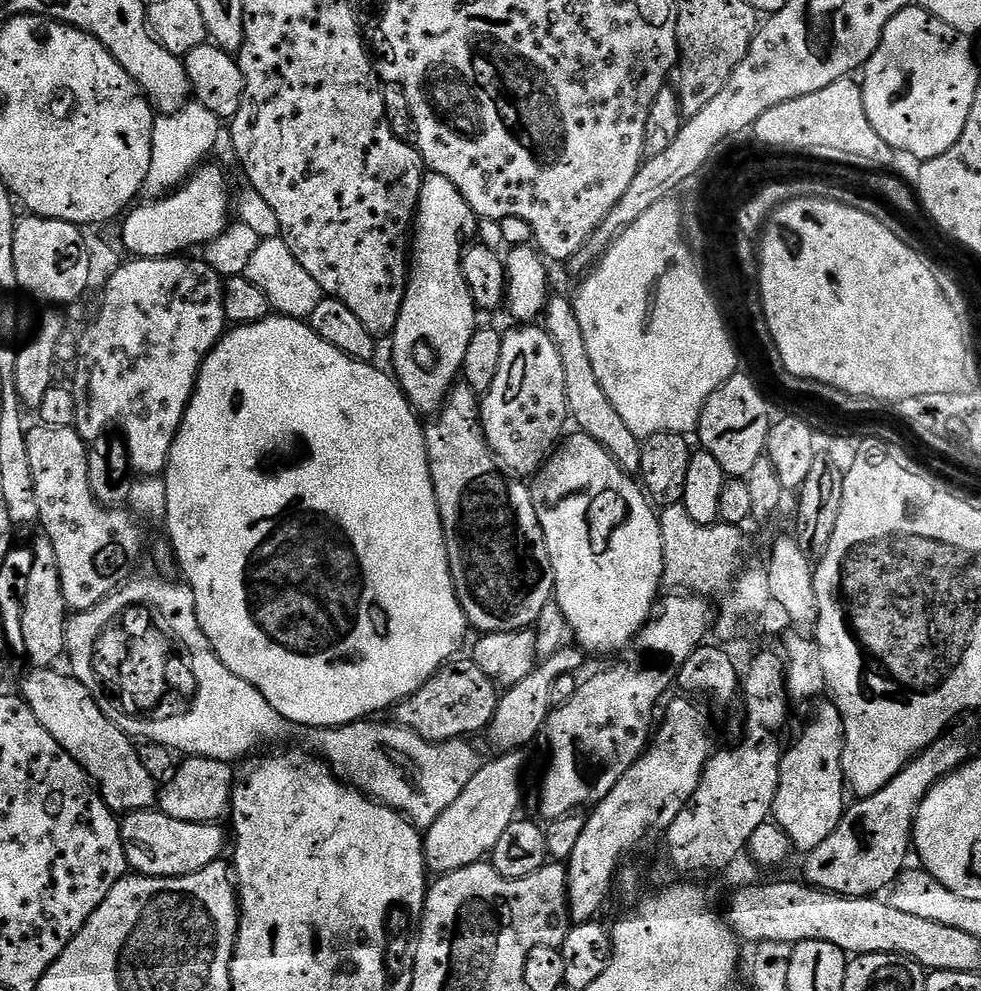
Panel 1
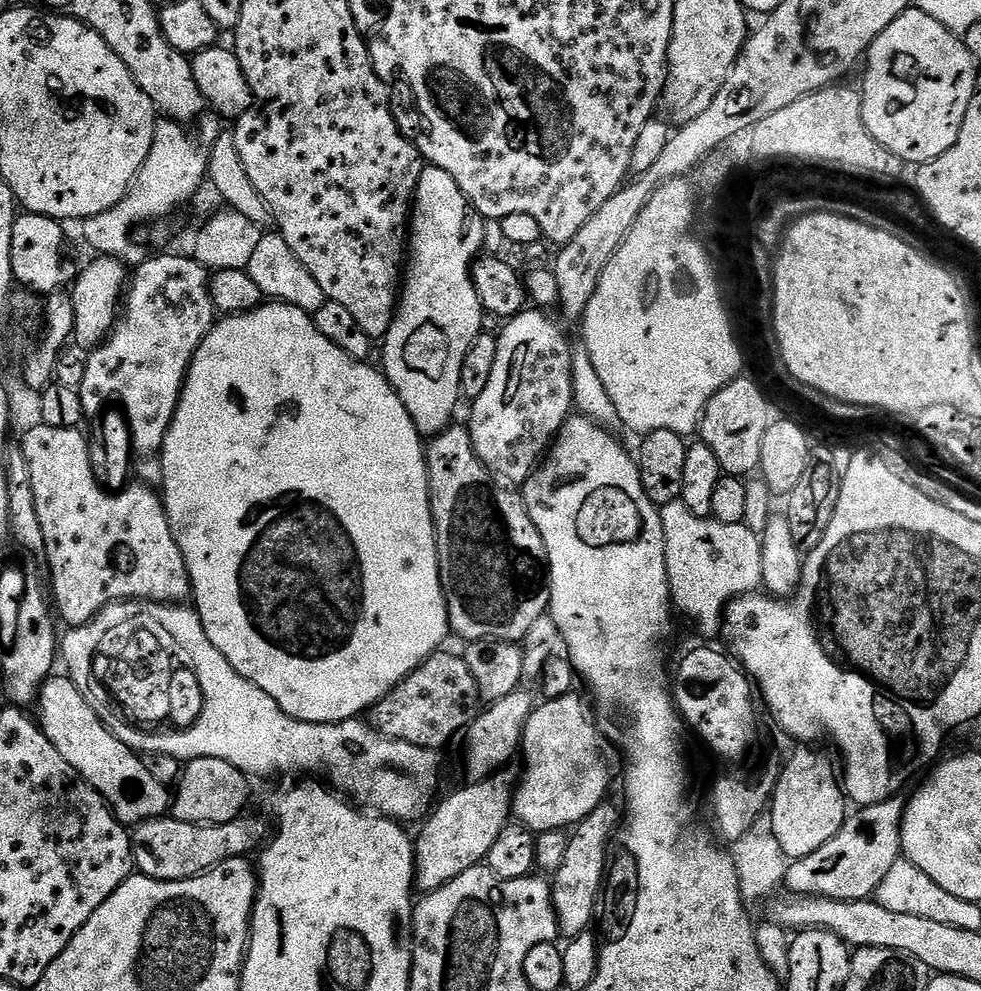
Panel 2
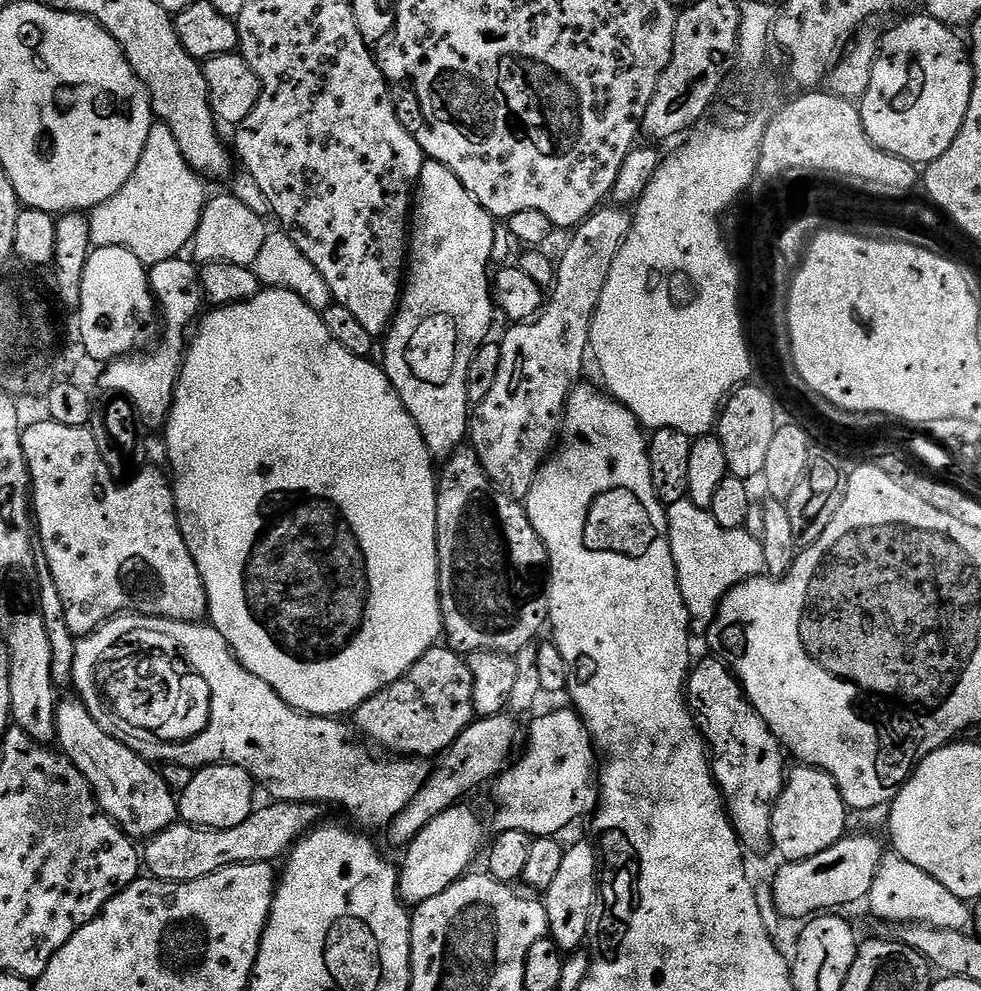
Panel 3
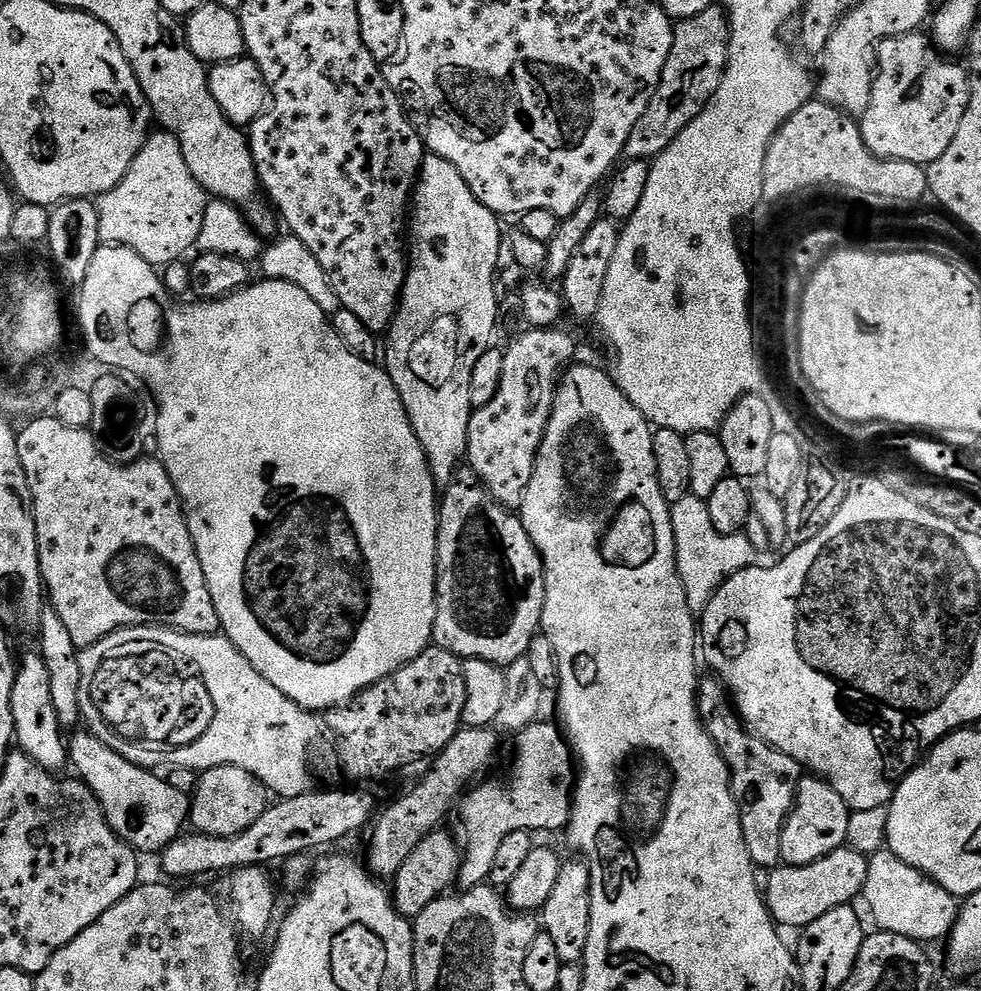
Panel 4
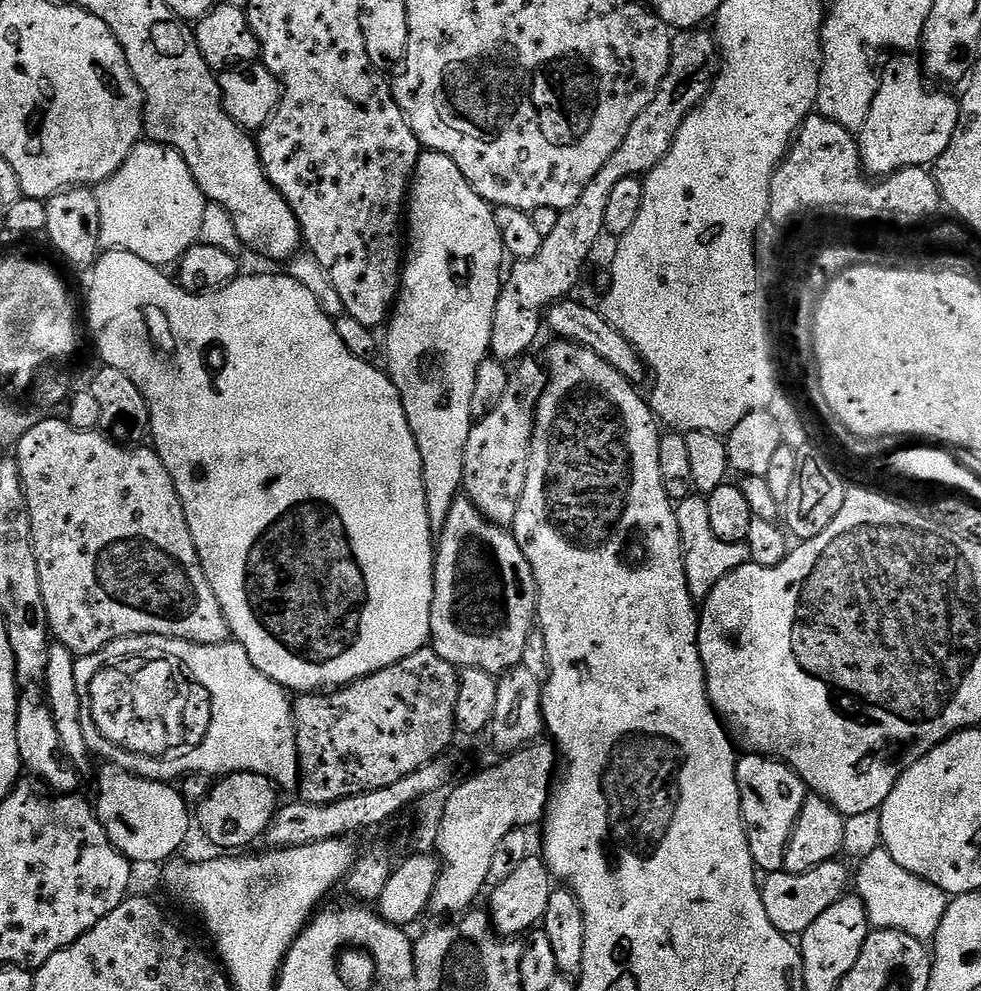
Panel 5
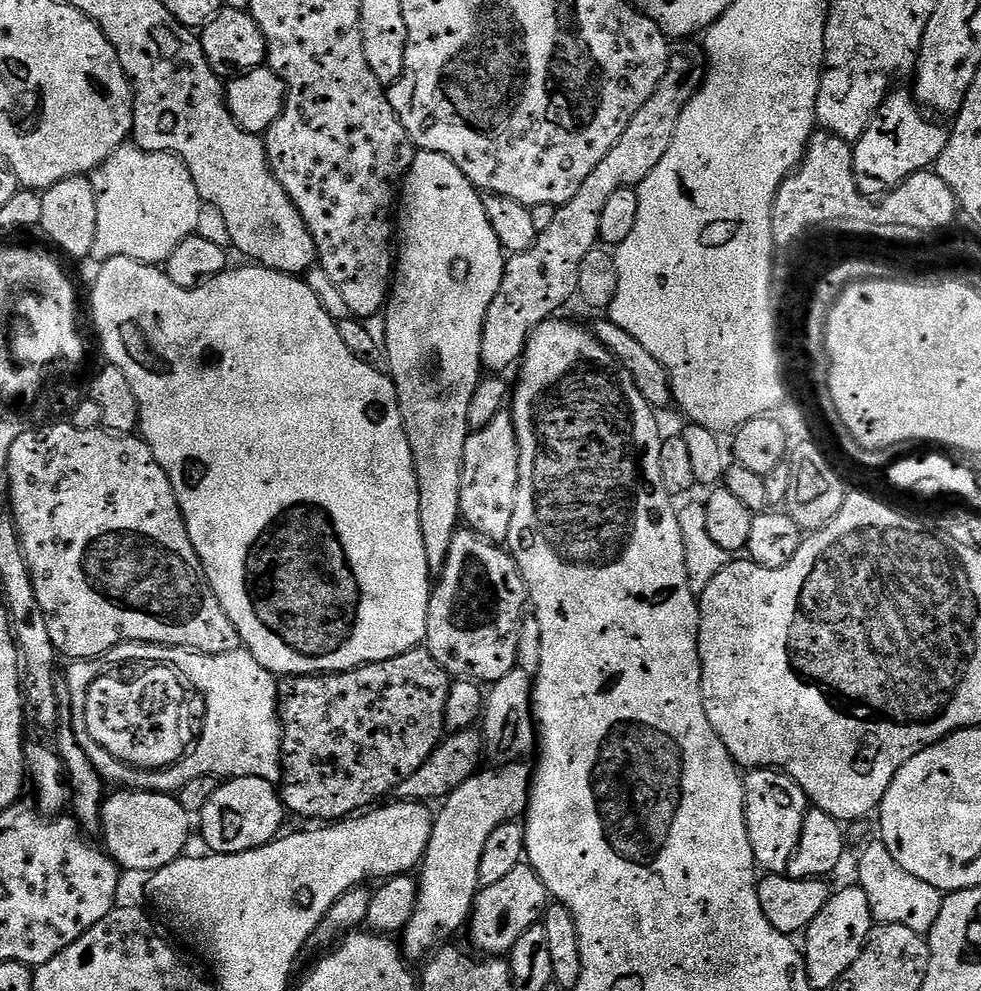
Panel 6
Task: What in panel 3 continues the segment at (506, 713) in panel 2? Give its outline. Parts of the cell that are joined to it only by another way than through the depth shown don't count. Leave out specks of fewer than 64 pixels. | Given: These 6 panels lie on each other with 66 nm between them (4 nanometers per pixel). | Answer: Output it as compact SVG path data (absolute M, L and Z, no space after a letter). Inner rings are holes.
M501 714L473 719L468 728L462 730L462 734L458 734L455 742L435 757L425 784L418 790L418 794L414 795L409 805L387 826L386 833L390 843L407 846L427 823L463 801L466 798L463 796L470 795L475 788L482 787L484 783L487 785L495 781L509 763L508 755L516 744L516 724L511 718L513 719L511 715Z

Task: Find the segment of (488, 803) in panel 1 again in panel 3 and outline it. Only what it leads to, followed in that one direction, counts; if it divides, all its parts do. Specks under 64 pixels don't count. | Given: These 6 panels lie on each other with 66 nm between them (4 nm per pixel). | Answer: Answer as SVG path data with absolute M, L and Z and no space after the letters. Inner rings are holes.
M460 802L443 811L442 814L427 823L412 839L411 843L405 847L404 852L406 854L403 862L400 862L398 878L400 900L407 907L415 908L422 902L426 902L427 899L434 898L437 894L442 894L442 891L448 889L454 881L460 879L461 876L469 871L468 866L475 858L480 846L481 848L483 847L484 828L482 822L477 814L466 805Z

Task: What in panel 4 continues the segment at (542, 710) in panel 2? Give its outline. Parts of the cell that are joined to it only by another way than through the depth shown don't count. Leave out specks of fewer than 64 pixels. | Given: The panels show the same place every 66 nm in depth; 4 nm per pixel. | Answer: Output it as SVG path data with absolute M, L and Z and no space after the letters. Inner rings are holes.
M537 722L522 729L515 737L516 761L501 774L500 780L492 780L489 784L477 783L459 801L460 834L458 833L458 840L462 845L462 855L458 884L461 889L474 888L477 884L487 881L490 865L494 862L498 846L506 839L506 834L514 834L514 830L539 834L543 828L563 829L565 827L566 817L570 812L570 797L574 792L574 753L563 731L555 723L553 724Z

